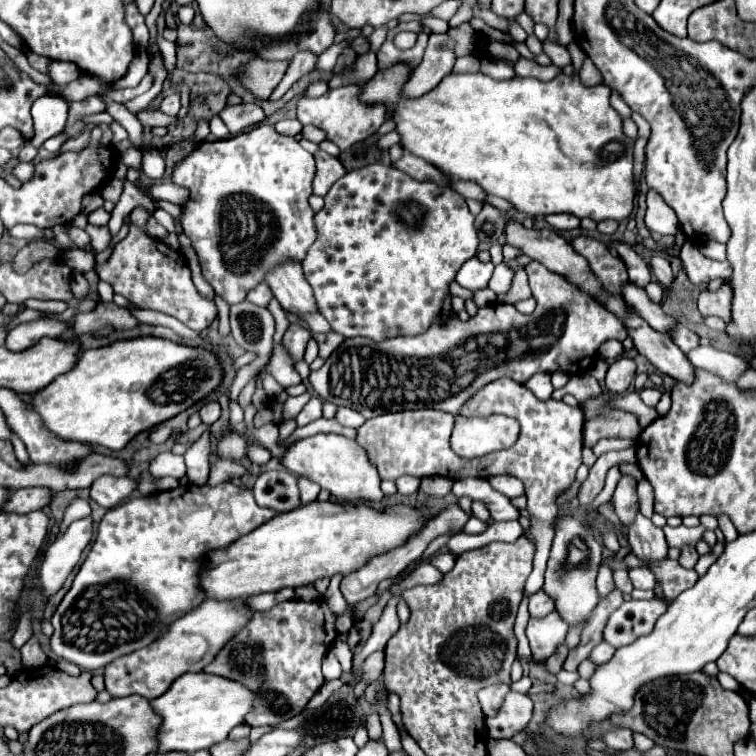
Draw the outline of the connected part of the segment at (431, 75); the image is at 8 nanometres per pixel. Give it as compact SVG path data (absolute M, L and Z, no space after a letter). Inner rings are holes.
M431 33L423 61L415 67L403 93L407 97L421 97L435 89L439 81L453 71L455 41L447 33Z

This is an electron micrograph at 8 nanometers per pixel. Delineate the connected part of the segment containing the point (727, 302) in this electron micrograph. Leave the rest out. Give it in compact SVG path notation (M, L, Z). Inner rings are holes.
M723 285L715 293L703 289L699 295L701 315L717 315L727 323L731 319L731 295L733 295L733 291L729 285Z

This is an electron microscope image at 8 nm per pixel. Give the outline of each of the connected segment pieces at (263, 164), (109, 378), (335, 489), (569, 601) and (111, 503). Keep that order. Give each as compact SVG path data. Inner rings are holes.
M267 123L231 139L203 141L173 167L173 183L189 191L189 199L181 205L181 229L191 239L193 249L199 255L205 279L229 305L243 301L247 291L259 285L265 279L265 273L283 263L283 259L297 263L305 259L307 249L317 239L313 223L315 211L309 205L309 197L313 195L313 177L315 157L307 153L295 137L281 135Z
M147 335L83 351L75 369L33 395L33 407L59 437L121 451L137 433L211 395L221 381L223 367L213 351Z
M317 433L313 437L299 439L293 443L281 457L281 463L287 471L297 473L299 477L307 477L315 483L319 483L323 489L331 491L333 501L347 501L347 503L359 503L359 501L381 501L381 479L375 467L369 463L367 453L361 445L357 445L353 439L347 439L337 433Z
M565 515L561 521L557 521L555 541L545 571L543 591L551 595L551 599L555 601L555 609L559 611L559 617L569 627L577 627L579 623L585 623L591 611L595 609L595 603L599 603L599 595L595 589L595 577L599 565L601 565L601 545L595 541L593 533L587 529L583 519L575 515Z
M101 475L95 479L91 485L91 499L97 501L101 507L115 507L121 501L129 499L133 489L137 487L137 481L129 477L111 477L111 475Z

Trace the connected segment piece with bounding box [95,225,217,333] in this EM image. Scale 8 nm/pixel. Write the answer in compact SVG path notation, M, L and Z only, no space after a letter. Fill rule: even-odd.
M131 225L129 235L113 247L111 257L105 263L95 263L95 271L101 281L107 281L115 293L129 299L135 307L167 313L197 333L207 329L217 317L215 301L203 297L193 285L185 257L179 251L157 243L135 225Z

